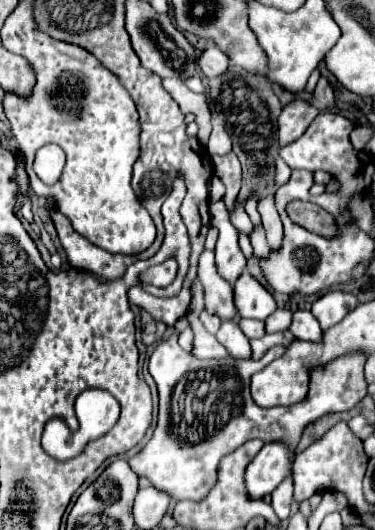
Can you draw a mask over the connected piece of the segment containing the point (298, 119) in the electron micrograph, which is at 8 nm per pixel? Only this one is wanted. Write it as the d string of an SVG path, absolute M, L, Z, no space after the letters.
M294 99L282 107L282 115L278 119L280 131L280 145L288 145L298 139L310 125L310 121L320 111L306 99Z

